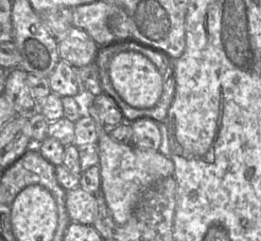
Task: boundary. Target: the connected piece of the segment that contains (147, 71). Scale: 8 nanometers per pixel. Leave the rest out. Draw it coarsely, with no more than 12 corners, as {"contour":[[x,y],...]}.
{"contour":[[135,50],[109,65],[113,88],[129,106],[150,109],[162,76]]}

